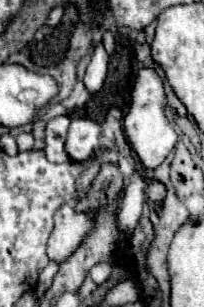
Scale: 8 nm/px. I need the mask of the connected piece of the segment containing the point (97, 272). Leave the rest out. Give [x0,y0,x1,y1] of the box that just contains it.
[89,263,111,283]

